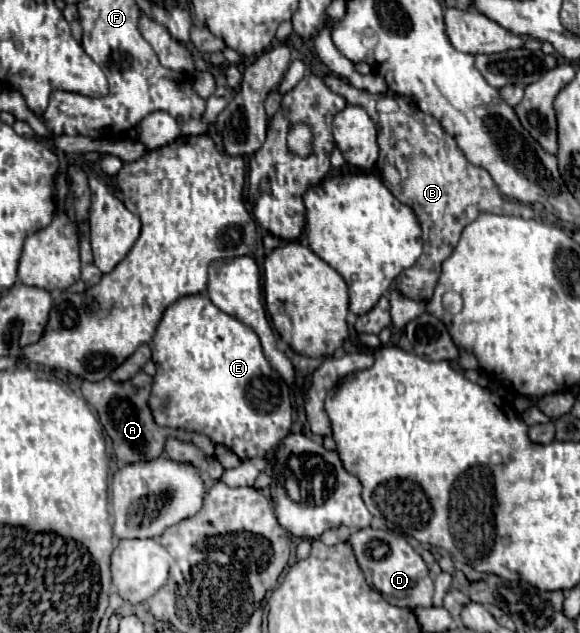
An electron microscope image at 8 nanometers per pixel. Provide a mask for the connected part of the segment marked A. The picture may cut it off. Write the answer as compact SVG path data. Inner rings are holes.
M142 370L124 384L116 384L110 378L104 378L102 382L88 382L88 380L82 382L82 394L94 406L94 410L100 416L100 422L102 422L104 430L112 438L118 462L120 464L134 464L134 462L144 462L144 460L156 460L164 454L164 446L166 446L168 438L176 438L180 442L194 444L208 458L212 458L214 456L214 444L210 442L208 436L194 434L194 432L184 432L184 430L160 428L154 422L154 418L150 414L150 408L148 408L150 386L152 386L152 378Z

